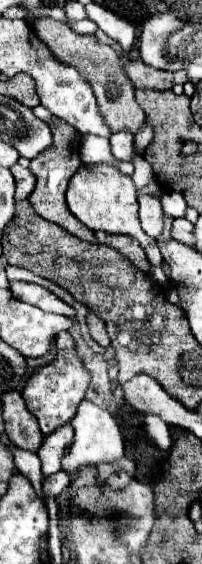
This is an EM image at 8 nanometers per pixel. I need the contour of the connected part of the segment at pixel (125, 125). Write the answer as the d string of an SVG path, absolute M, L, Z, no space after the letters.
M49 17L37 19L33 29L35 29L37 37L43 39L43 43L47 43L49 51L55 53L55 59L75 67L91 83L91 89L93 89L97 105L99 105L99 113L103 115L111 133L129 131L135 135L143 127L145 113L137 105L135 89L133 89L129 77L123 73L123 63L121 63L119 55L111 47L97 43L95 35L77 35L69 29L67 23L61 23L61 21L55 21Z

